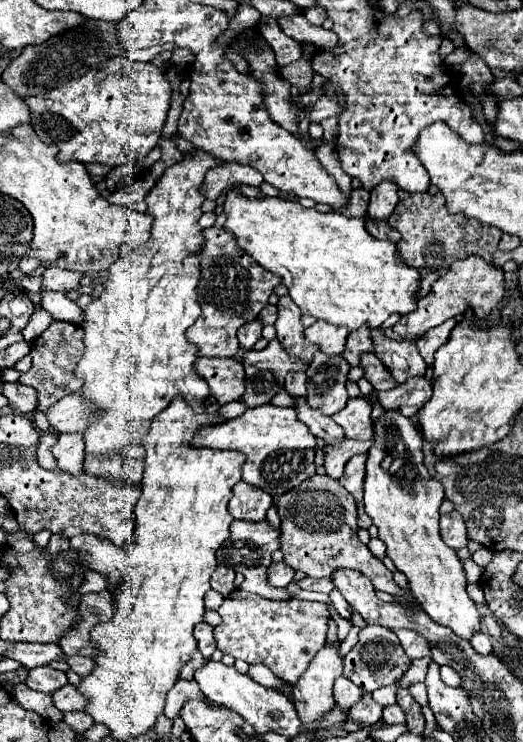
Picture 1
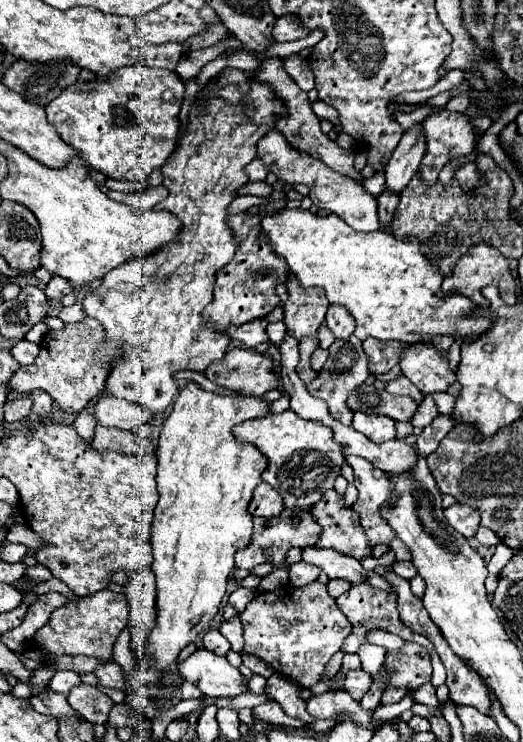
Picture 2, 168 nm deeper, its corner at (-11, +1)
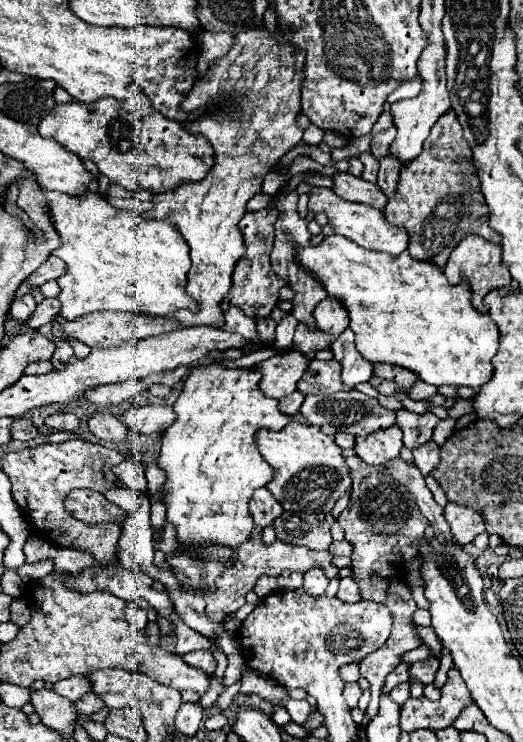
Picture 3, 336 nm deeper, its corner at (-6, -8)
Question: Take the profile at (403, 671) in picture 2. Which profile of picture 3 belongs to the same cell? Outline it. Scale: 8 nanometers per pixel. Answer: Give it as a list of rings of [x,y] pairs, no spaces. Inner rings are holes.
[[[429,657],[425,661],[419,661],[419,663],[411,665],[411,677],[417,677],[423,685],[427,685],[427,683],[435,681],[437,669],[439,669],[439,659],[437,657]]]

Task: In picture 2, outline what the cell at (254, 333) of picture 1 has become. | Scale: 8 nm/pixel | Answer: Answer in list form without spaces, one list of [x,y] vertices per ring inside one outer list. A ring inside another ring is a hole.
[[[264,318],[264,320],[252,320],[252,322],[242,324],[242,326],[230,326],[230,328],[228,328],[228,334],[230,334],[234,340],[240,340],[244,346],[256,348],[258,344],[268,342],[266,326],[268,326],[268,320],[266,320],[266,318]]]

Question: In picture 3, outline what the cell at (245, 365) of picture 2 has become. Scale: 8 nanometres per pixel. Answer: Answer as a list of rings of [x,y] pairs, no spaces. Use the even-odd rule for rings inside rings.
[[[297,349],[287,351],[285,355],[275,355],[263,363],[259,363],[255,369],[259,369],[263,373],[263,379],[259,383],[261,391],[273,399],[291,395],[297,389],[297,383],[303,377],[303,373],[307,371],[309,363],[311,361],[307,359],[307,355],[303,355]]]

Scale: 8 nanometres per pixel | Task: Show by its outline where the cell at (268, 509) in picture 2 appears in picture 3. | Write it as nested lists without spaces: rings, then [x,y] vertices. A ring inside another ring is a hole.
[[[267,487],[255,489],[251,503],[249,503],[249,509],[251,509],[253,521],[261,527],[267,527],[283,513],[283,507],[279,505],[279,501],[275,501],[275,497],[271,495],[271,491]]]

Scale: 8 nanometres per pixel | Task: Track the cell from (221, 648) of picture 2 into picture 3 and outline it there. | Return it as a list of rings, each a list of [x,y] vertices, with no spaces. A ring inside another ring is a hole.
[[[207,649],[205,651],[193,651],[193,653],[185,653],[181,655],[181,659],[191,665],[191,667],[197,667],[197,669],[203,669],[203,673],[207,673],[209,677],[213,675],[215,667],[217,667],[217,661],[213,657],[213,653],[209,653]]]

